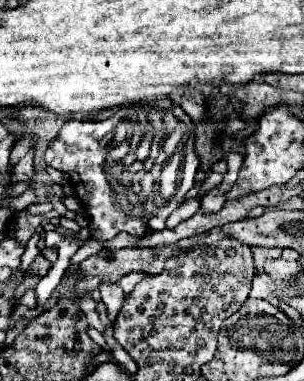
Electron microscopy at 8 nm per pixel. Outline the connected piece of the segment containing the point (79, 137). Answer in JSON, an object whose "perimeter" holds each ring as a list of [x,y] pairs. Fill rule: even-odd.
{"perimeter":[[[75,118],[65,120],[61,132],[47,148],[47,166],[53,166],[69,176],[73,190],[91,214],[89,228],[93,238],[111,240],[119,232],[143,236],[147,228],[163,230],[167,216],[183,202],[187,190],[195,184],[195,174],[199,168],[199,156],[195,156],[195,134],[171,134],[171,142],[169,134],[153,136],[149,158],[155,160],[141,162],[141,168],[137,170],[137,166],[125,166],[123,162],[123,158],[129,160],[129,154],[133,154],[133,146],[125,146],[125,140],[131,140],[133,136],[117,136],[115,128],[113,134],[109,134],[107,128],[101,128],[101,124],[103,122],[93,124],[91,120]],[[111,140],[115,140],[115,146],[111,146]],[[133,190],[151,192],[151,196],[127,194]]]}

